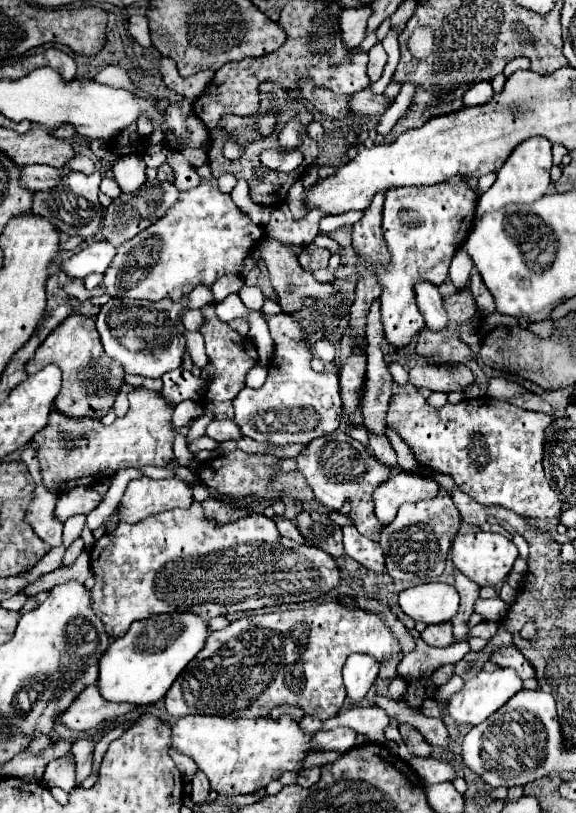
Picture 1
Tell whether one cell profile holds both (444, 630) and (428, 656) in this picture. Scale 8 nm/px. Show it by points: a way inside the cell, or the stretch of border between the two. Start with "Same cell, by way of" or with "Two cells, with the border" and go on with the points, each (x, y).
Two cells, with the border (420, 637), (424, 643), (437, 648), (448, 648), (455, 642)

